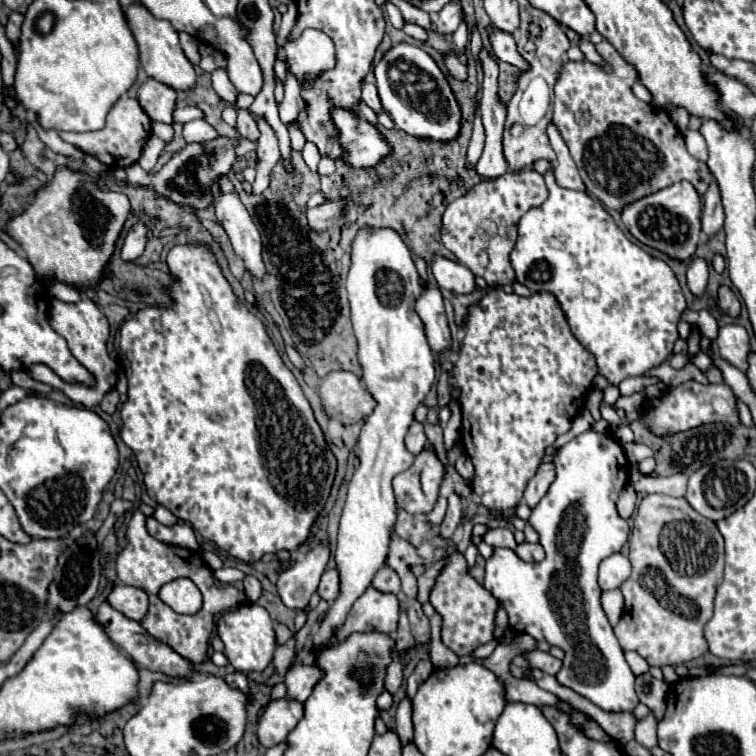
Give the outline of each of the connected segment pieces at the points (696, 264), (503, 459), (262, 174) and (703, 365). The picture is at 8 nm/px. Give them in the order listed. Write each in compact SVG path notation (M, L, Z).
M693 259L689 263L689 269L687 269L687 285L689 289L701 297L707 289L707 273L709 273L709 267L703 259Z
M499 287L491 289L479 303L467 309L463 325L465 339L459 349L459 359L449 371L449 385L451 389L459 389L459 405L463 411L461 445L475 465L471 487L479 503L487 509L515 509L527 481L541 465L545 447L567 433L573 419L585 409L585 399L593 389L593 377L599 369L595 357L571 333L559 301L547 291L521 297L505 293Z
M259 123L259 131L261 131L261 137L257 139L259 141L259 157L257 157L257 165L255 165L255 171L257 171L255 193L257 195L269 187L271 171L281 157L277 139L275 139L275 133L271 131L271 127L267 127L267 123Z
M687 351L684 353L688 361L698 367L702 372L707 371L713 365L711 358L703 352L699 352L695 356L691 356Z

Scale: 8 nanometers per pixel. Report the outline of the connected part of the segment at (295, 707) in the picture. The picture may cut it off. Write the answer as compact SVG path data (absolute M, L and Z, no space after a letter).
M283 697L271 701L261 719L259 719L259 741L265 747L273 747L287 739L287 735L295 729L299 719L303 717L303 703Z

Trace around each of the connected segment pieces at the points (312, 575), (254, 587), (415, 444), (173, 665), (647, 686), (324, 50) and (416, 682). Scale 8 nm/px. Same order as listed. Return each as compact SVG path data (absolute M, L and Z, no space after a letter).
M323 539L319 541L319 545L307 551L303 561L293 563L279 575L277 591L287 607L303 609L309 603L311 595L319 587L319 579L323 571L327 569L329 557L331 557L329 541Z
M247 575L247 577L243 579L243 585L245 585L245 595L247 595L247 599L255 603L255 601L261 597L261 593L263 593L263 589L261 589L261 583L259 583L255 577Z
M417 419L411 423L409 431L407 431L407 437L405 437L405 447L409 453L413 455L419 455L427 445L427 437L423 433L423 423L419 423Z
M101 603L101 605L97 607L95 619L97 619L99 625L105 629L107 637L109 637L125 655L129 655L137 665L141 665L141 667L145 667L145 669L151 669L151 671L163 671L163 673L167 673L167 675L179 675L179 677L189 675L189 673L193 671L193 665L191 665L187 659L183 659L181 655L177 655L175 651L171 651L167 645L159 643L159 641L157 641L155 637L151 637L137 621L127 619L123 613L115 611L109 603Z
M645 673L637 677L635 689L637 689L639 701L651 709L657 721L661 721L665 715L665 707L667 707L667 689L669 687L663 681L657 681L649 673Z
M305 29L297 41L285 41L277 57L291 61L291 71L299 83L303 79L313 81L317 73L335 67L333 41L319 29Z
M421 659L421 661L415 665L413 673L411 673L409 679L407 679L407 695L409 695L409 697L413 697L413 695L417 693L419 685L431 675L431 671L433 671L433 663L431 663L429 659Z

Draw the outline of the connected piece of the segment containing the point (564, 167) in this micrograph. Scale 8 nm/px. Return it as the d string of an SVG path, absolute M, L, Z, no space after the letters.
M549 123L547 127L547 135L549 135L549 141L551 141L551 147L553 151L557 153L557 165L553 167L553 175L555 175L555 181L559 187L565 187L565 189L579 189L579 191L585 191L585 185L579 177L579 171L575 167L575 161L571 159L569 155L569 149L559 133L559 129Z

